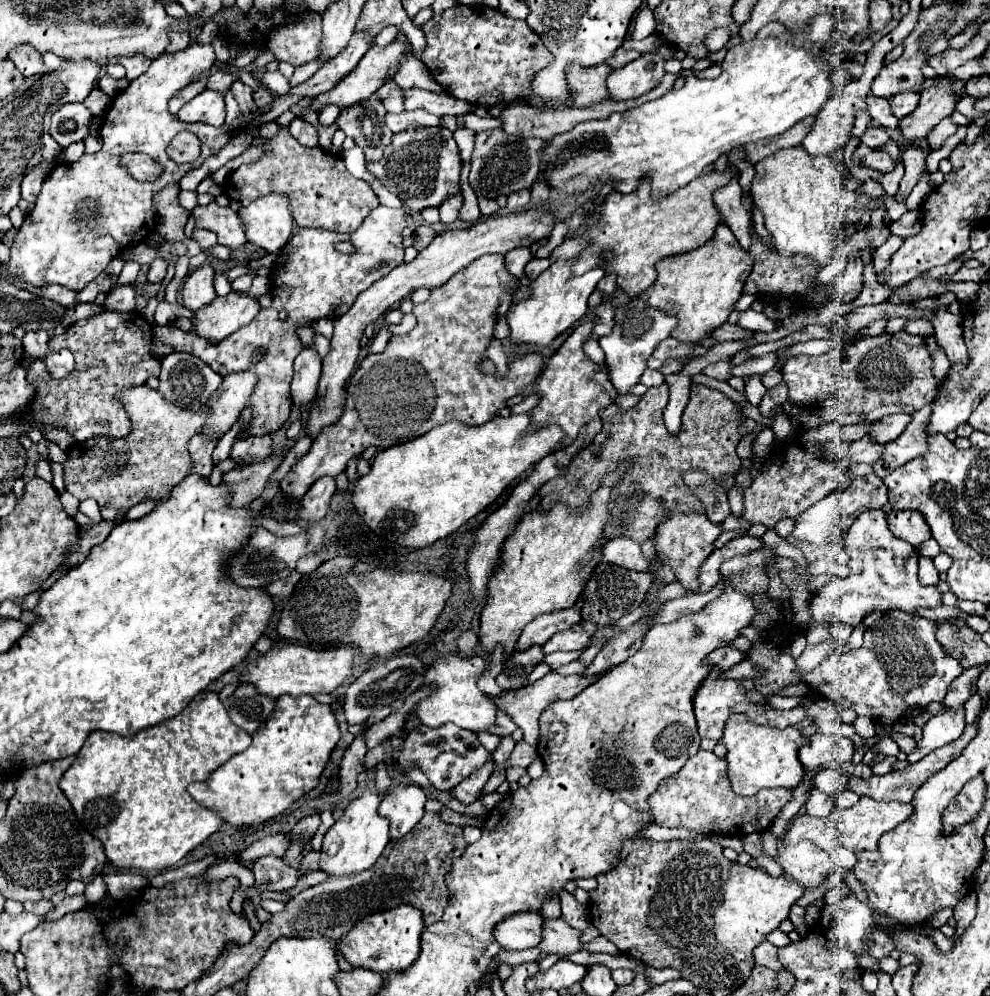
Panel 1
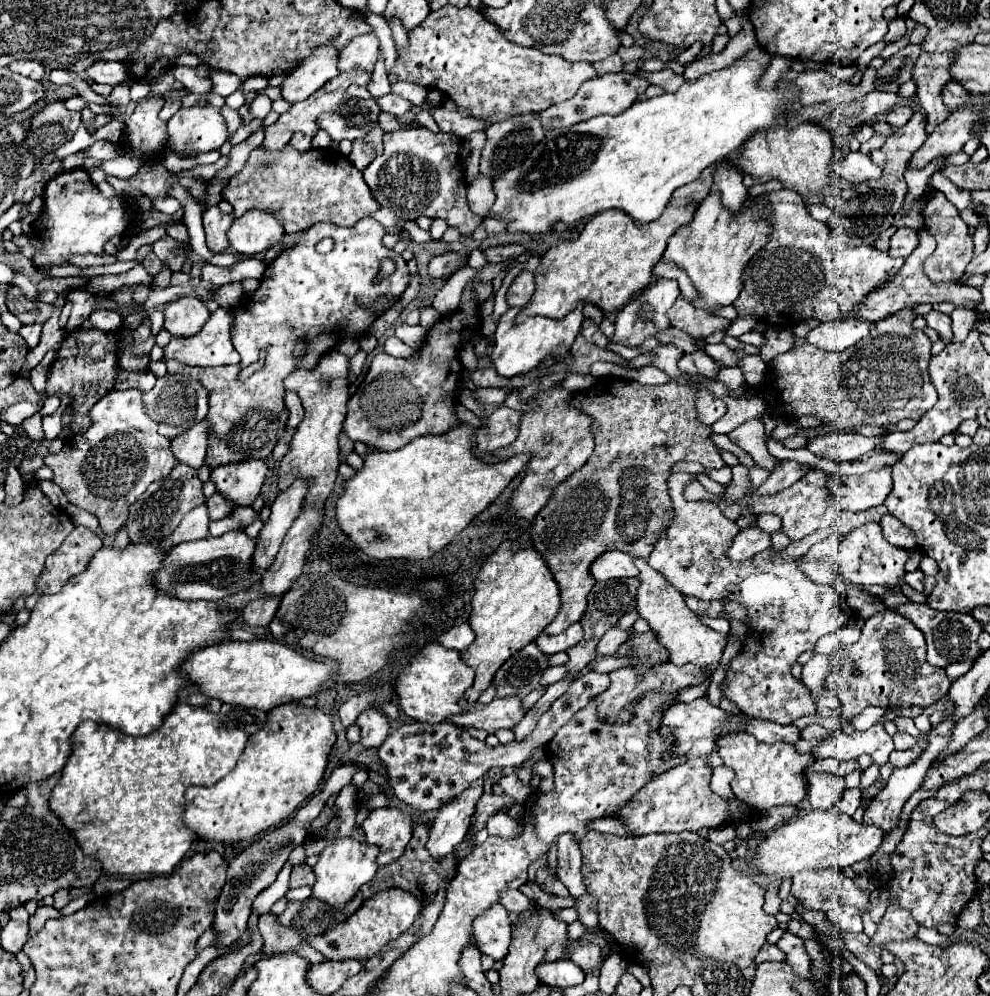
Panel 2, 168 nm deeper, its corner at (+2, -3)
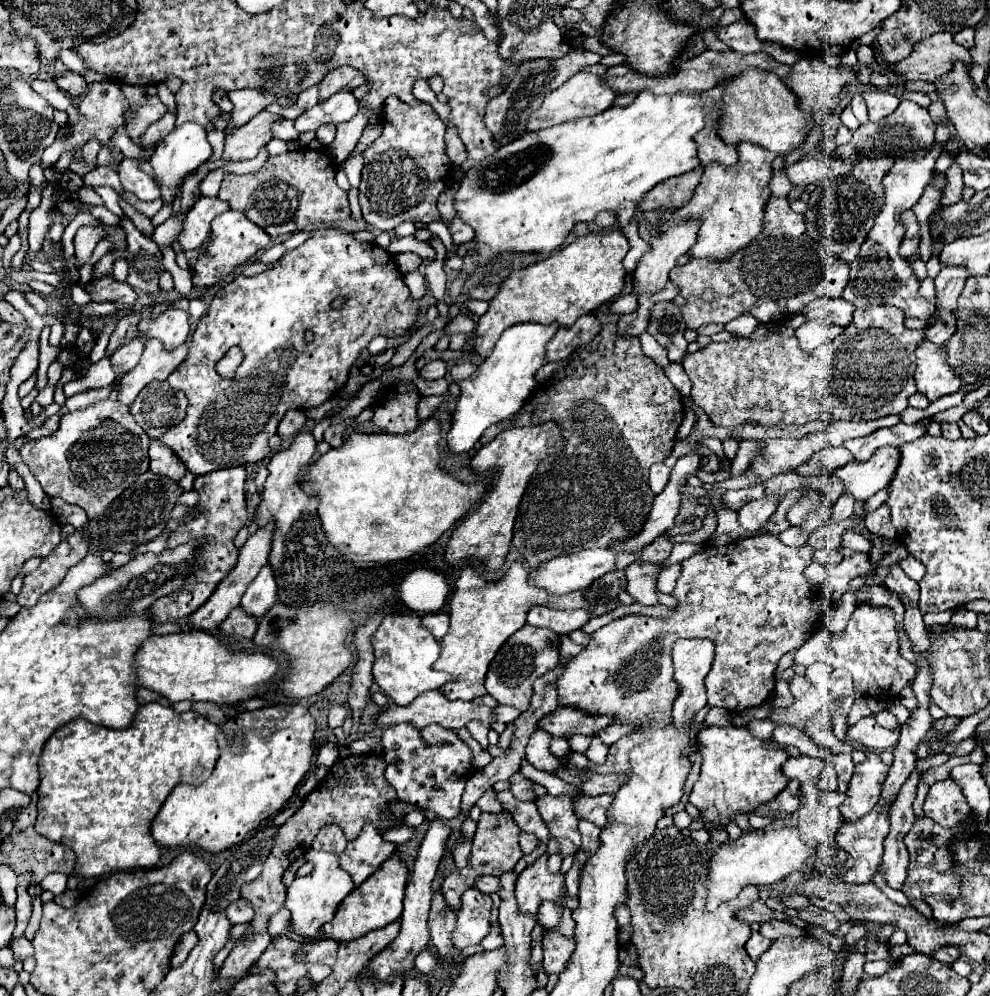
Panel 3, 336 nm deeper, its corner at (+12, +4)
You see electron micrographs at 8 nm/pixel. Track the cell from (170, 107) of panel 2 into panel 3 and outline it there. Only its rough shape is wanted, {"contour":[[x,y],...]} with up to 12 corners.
{"contour":[[144,94],[130,108],[136,120],[128,126],[132,142],[168,110],[158,96]]}

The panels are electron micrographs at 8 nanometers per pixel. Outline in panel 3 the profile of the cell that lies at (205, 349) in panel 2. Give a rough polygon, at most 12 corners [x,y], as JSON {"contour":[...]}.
{"contour":[[146,342],[138,366],[120,382],[120,402],[130,406],[150,380],[166,380],[188,356],[192,342],[164,350]]}

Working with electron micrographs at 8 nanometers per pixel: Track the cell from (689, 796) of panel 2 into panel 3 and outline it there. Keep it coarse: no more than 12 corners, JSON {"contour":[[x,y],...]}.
{"contour":[[614,794],[578,796],[574,812],[596,826],[608,826]]}

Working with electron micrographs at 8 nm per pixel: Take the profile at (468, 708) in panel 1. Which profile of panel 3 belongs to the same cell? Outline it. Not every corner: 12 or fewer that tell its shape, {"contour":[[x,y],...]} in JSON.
{"contour":[[386,616],[374,680],[398,706],[456,680],[420,616]]}

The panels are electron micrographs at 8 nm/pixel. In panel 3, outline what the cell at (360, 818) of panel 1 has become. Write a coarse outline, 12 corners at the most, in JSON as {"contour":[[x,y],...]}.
{"contour":[[308,850],[314,870],[286,890],[292,930],[314,938],[352,892],[338,854]]}

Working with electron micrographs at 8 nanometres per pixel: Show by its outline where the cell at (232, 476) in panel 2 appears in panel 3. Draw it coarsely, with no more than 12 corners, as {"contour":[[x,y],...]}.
{"contour":[[244,466],[196,478],[200,516],[168,548],[206,540],[196,576],[160,598],[160,624],[192,614],[234,568],[248,522]]}

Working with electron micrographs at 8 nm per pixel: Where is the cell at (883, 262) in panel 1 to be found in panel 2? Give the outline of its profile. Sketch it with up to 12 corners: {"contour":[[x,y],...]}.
{"contour":[[902,227],[888,255],[908,257],[918,247],[918,231]]}

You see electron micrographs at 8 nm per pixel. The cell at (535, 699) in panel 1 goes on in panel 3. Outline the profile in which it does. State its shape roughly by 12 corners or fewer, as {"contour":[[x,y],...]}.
{"contour":[[424,692],[410,706],[388,706],[382,726],[410,722],[424,728],[464,728],[470,720],[492,726],[494,708]]}

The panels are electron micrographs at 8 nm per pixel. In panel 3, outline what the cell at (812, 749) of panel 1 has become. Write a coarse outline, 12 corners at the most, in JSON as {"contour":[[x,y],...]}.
{"contour":[[874,716],[848,726],[844,744],[888,750],[898,730],[882,728]]}

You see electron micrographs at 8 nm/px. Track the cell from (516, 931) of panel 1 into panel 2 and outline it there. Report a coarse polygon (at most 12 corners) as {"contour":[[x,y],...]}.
{"contour":[[500,903],[472,923],[478,949],[496,961],[508,953],[512,923]]}

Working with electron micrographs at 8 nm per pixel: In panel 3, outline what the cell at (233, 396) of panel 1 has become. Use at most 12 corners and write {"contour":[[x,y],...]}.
{"contour":[[160,438],[150,442],[150,470],[180,480],[184,462]]}

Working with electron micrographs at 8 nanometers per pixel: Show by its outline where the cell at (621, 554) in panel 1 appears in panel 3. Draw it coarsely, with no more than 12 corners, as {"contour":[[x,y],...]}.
{"contour":[[610,548],[580,550],[532,568],[552,594],[612,572]]}

